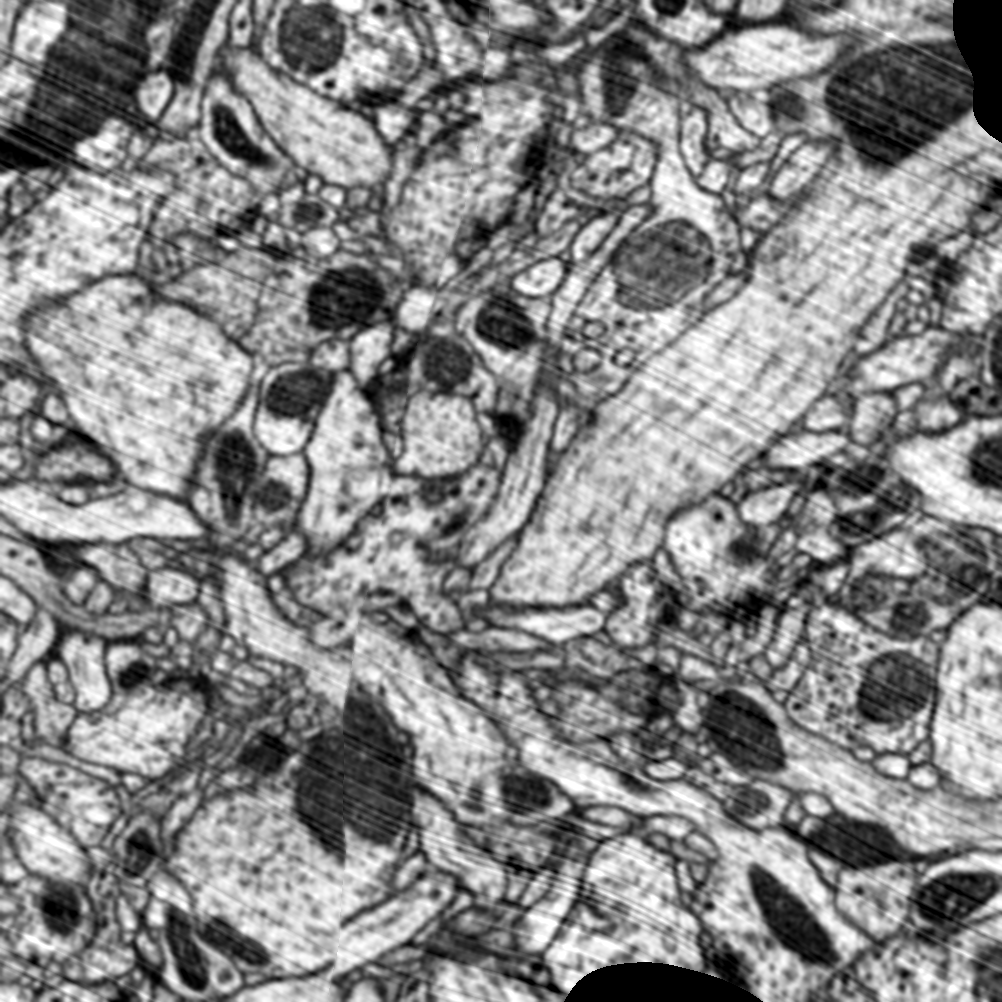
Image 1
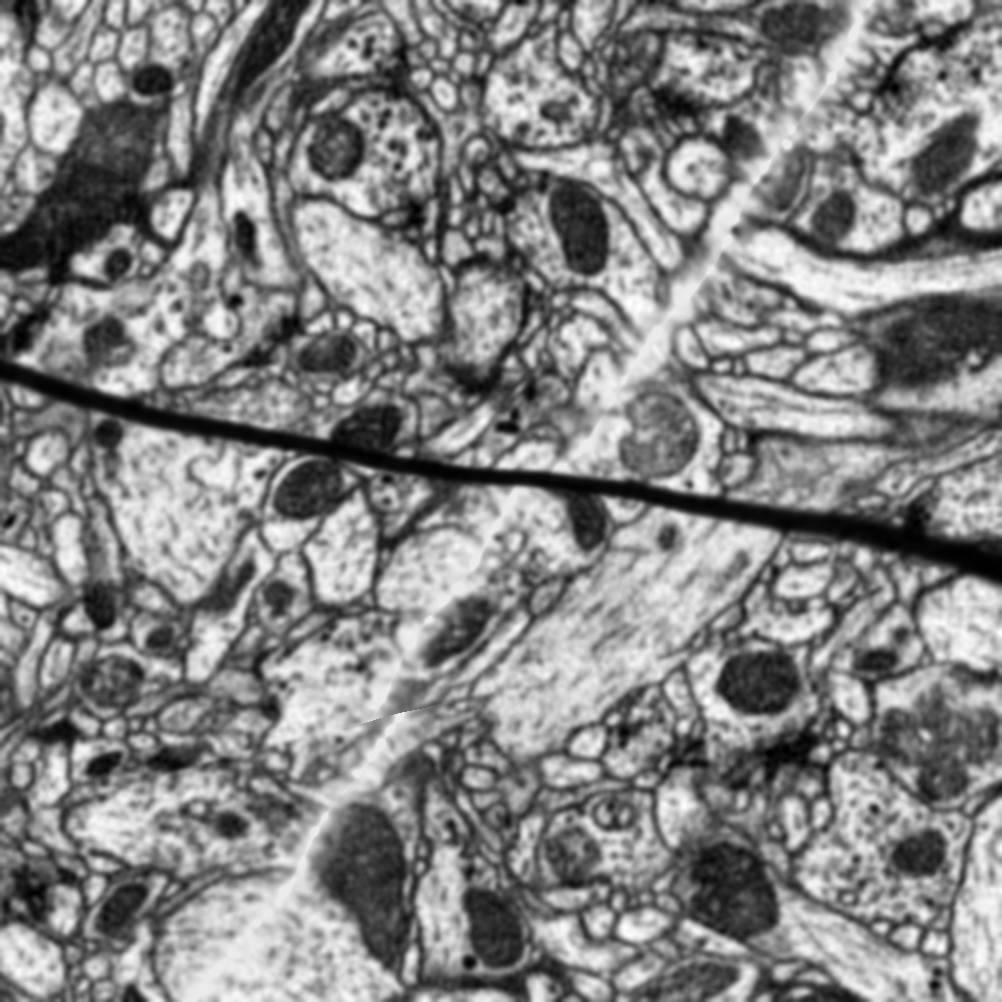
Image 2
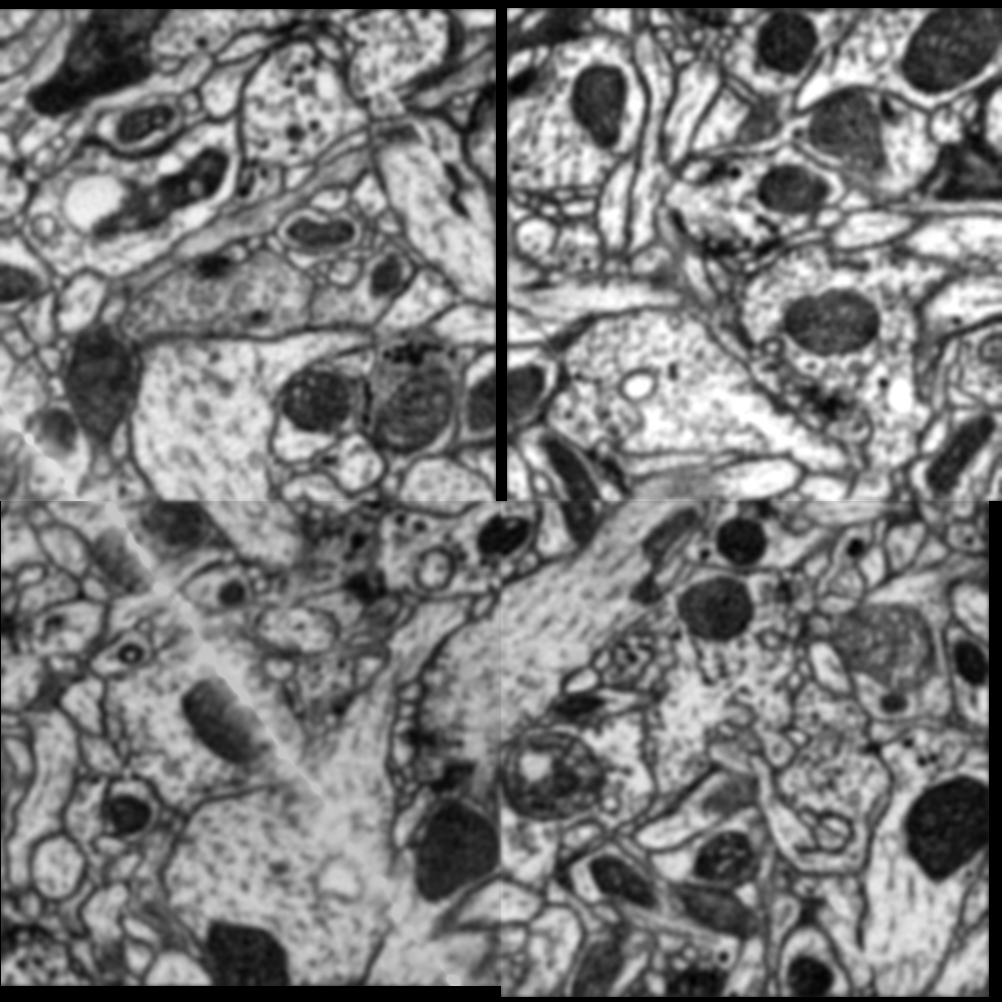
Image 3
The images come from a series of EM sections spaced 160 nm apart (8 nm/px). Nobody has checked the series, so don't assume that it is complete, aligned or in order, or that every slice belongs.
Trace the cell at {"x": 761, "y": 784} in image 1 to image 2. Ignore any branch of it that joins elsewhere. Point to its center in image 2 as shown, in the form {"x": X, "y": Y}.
{"x": 698, "y": 987}

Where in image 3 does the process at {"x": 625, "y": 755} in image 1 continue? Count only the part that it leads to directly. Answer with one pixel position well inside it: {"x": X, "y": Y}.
{"x": 608, "y": 876}

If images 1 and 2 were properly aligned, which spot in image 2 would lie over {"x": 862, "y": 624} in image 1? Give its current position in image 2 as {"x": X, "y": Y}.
{"x": 891, "y": 777}

